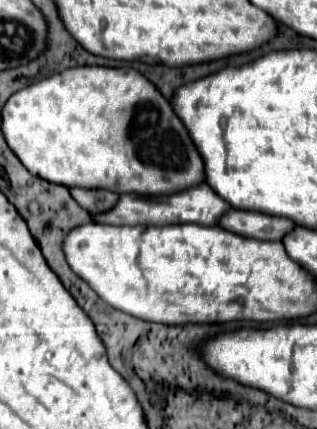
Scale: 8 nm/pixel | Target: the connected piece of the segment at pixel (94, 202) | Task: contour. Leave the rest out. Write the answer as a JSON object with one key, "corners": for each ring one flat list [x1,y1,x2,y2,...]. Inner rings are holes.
{"corners":[[70,188,72,198,88,212,106,212,116,204,118,194,110,190,84,190,84,188]]}

